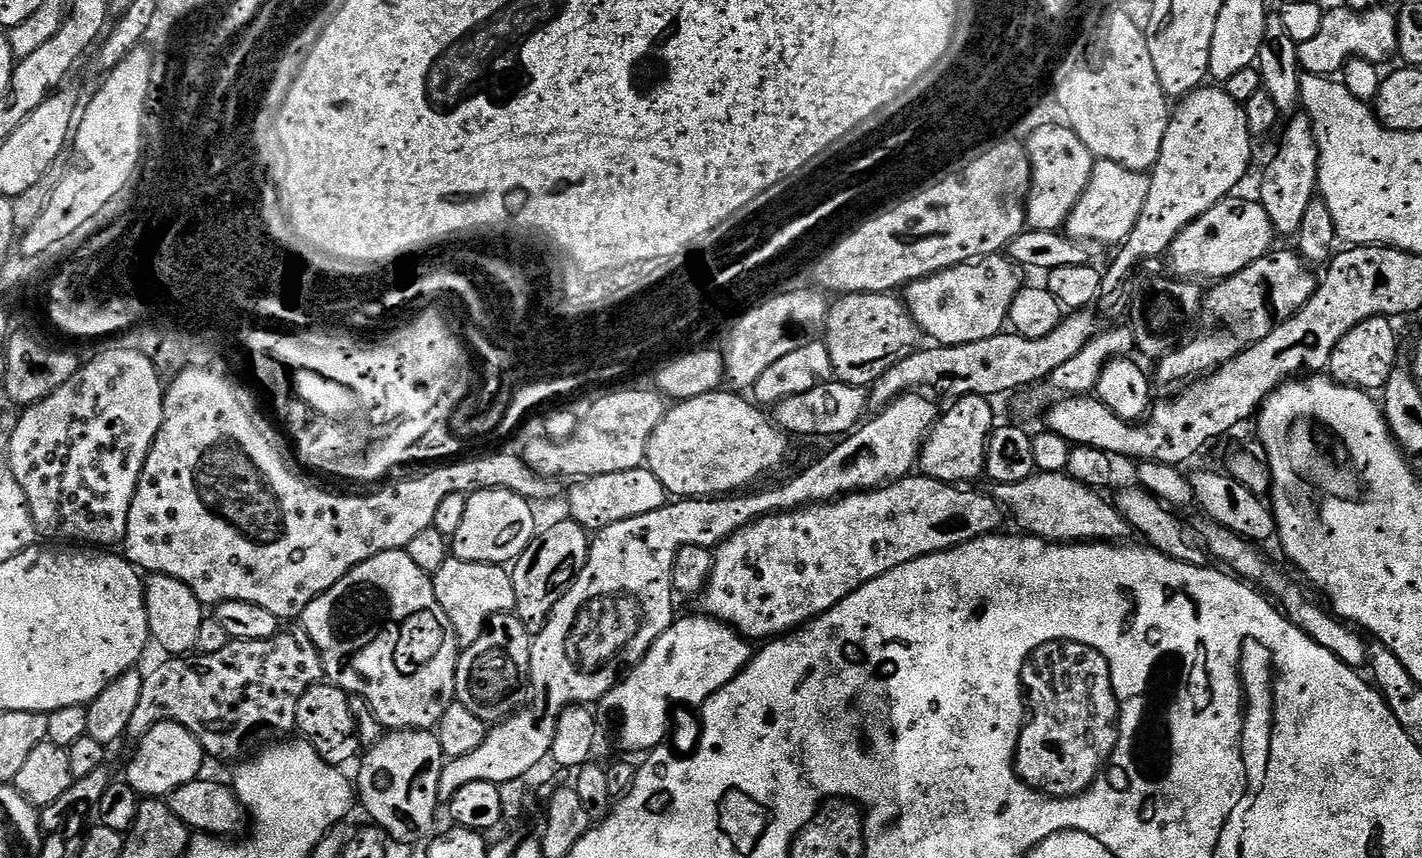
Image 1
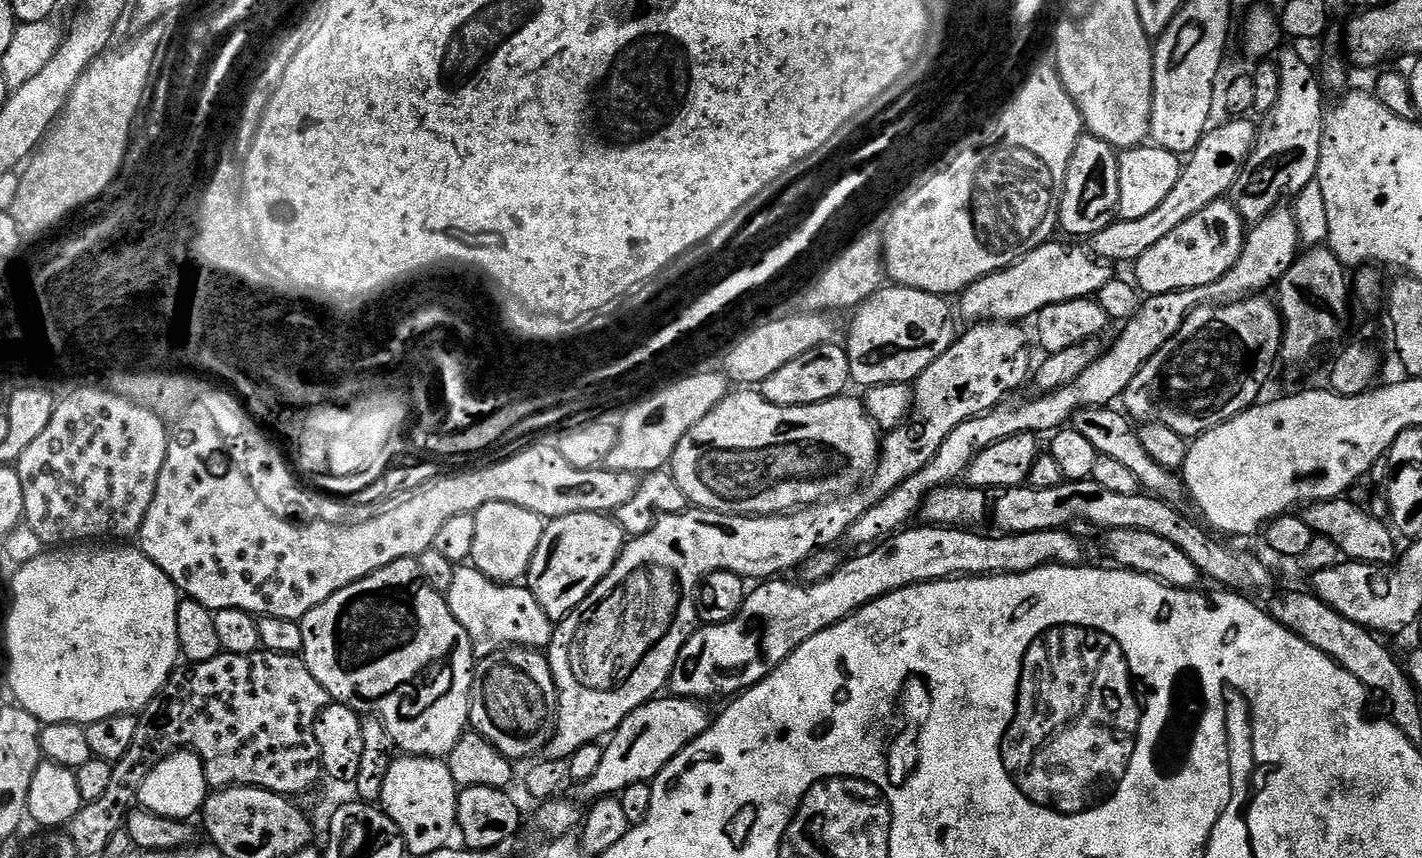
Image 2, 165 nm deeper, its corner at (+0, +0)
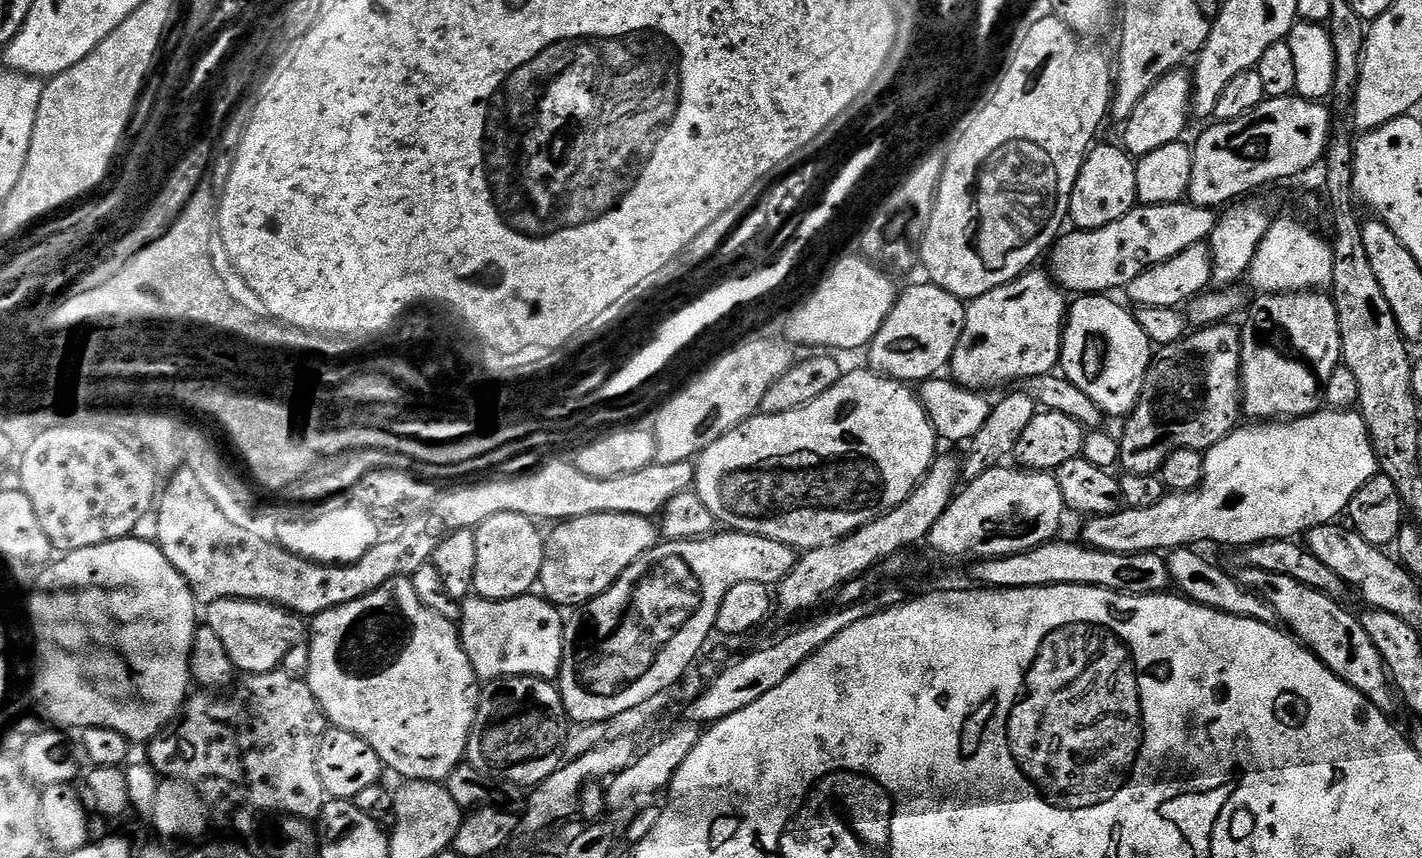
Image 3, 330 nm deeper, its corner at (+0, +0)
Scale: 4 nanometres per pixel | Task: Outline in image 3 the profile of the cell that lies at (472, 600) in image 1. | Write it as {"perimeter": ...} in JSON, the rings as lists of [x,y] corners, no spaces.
{"perimeter":[[[472,594],[463,601],[458,619],[460,637],[481,681],[495,682],[506,676],[541,676],[543,680],[559,677],[566,651],[564,620],[557,605],[537,596],[487,600]]]}

